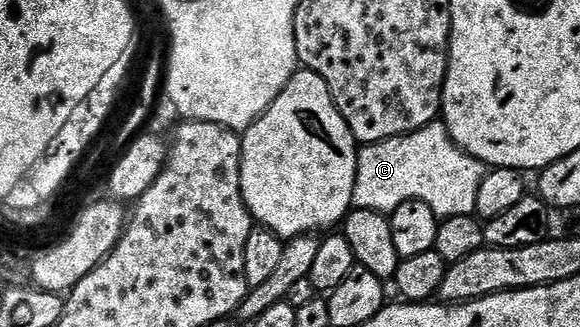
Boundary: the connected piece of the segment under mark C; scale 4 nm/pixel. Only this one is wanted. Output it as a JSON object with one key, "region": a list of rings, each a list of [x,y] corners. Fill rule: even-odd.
{"region":[[[434,120],[410,134],[358,149],[353,206],[359,210],[378,210],[388,216],[399,204],[414,198],[432,208],[441,220],[476,215],[479,184],[486,173],[479,159],[454,144],[444,121]]]}

